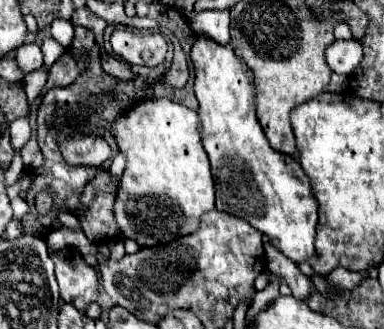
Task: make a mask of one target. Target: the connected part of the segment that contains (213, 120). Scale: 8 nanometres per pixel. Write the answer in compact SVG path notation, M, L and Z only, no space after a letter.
M198 36L192 52L190 52L196 82L194 92L200 102L198 118L200 118L200 138L204 144L204 150L210 158L214 188L216 188L216 210L222 210L226 214L232 214L236 218L246 220L250 226L260 230L270 238L272 244L284 256L288 256L294 262L306 262L310 256L314 256L314 236L316 236L316 224L318 224L318 204L312 196L310 182L304 176L300 164L296 158L288 158L286 154L274 150L264 132L260 122L256 120L256 108L254 108L254 86L252 86L252 72L250 68L234 54L232 44L218 44L210 40L208 36Z

